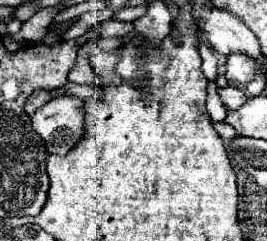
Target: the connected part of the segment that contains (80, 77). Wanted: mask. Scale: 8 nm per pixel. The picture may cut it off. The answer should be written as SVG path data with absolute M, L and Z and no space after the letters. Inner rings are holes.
M99 39L99 41L85 43L85 45L79 49L77 63L75 63L75 67L71 69L69 81L73 81L73 83L83 83L83 85L95 83L95 71L93 71L93 67L91 67L91 55L97 55L97 53L103 53L103 51L115 51L117 47L119 47L119 39Z

